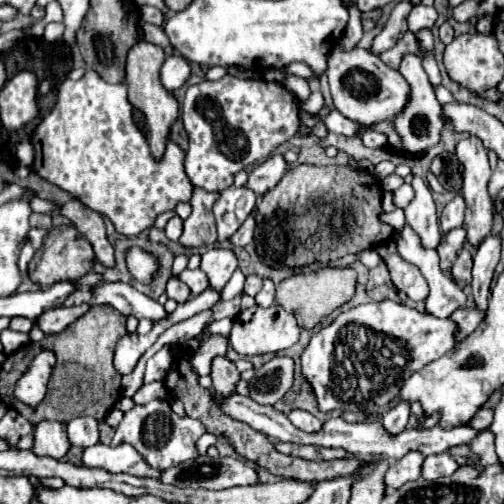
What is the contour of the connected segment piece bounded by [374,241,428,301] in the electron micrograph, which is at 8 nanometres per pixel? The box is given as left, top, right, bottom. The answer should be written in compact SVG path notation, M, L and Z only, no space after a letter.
M388 241L380 247L376 247L374 251L386 263L386 269L390 273L390 279L392 279L394 287L404 291L412 301L424 301L428 297L428 283L422 277L420 269L400 257L394 241Z

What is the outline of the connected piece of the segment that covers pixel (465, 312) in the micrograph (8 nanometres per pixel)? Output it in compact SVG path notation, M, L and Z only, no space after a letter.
M462 307L462 309L454 311L454 313L450 315L450 319L458 325L458 339L468 337L468 335L480 325L480 321L484 319L484 315L486 315L486 311L482 311L482 309L478 309L478 307L474 307L474 309Z

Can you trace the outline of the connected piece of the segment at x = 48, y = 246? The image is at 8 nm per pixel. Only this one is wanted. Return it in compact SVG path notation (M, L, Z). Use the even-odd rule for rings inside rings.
M62 225L56 233L52 231L52 235L48 235L44 245L36 251L34 259L28 265L28 275L34 283L48 287L58 281L76 281L84 277L86 273L92 271L92 265L94 265L94 251L88 239L84 239L74 225Z

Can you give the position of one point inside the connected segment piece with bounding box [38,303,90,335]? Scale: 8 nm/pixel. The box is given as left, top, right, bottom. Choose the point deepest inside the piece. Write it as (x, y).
(54, 320)

